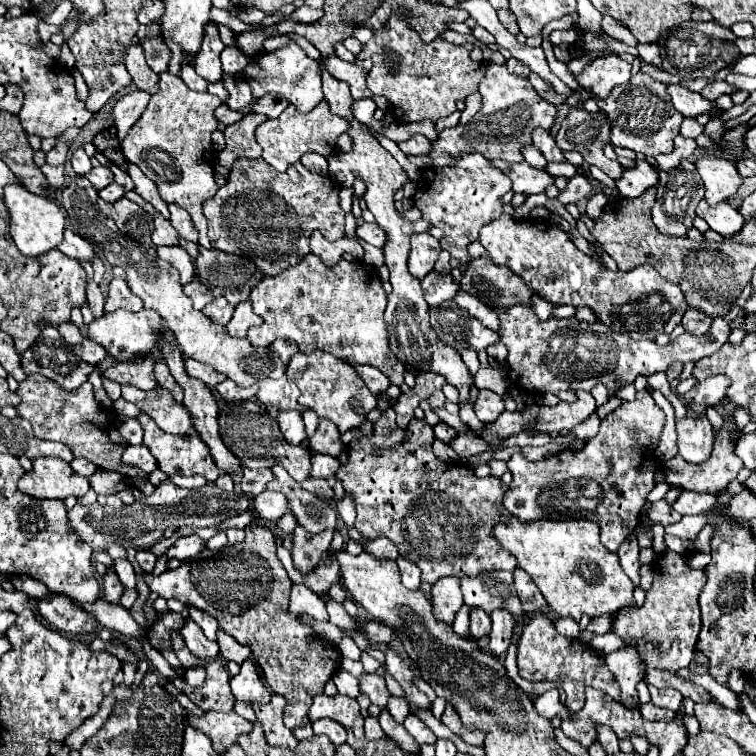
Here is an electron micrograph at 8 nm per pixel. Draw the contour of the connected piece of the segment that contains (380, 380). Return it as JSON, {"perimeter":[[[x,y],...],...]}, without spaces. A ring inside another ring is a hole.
{"perimeter":[[[349,363],[349,365],[353,365],[353,369],[365,381],[365,385],[369,387],[369,391],[373,391],[373,395],[377,395],[379,391],[387,391],[389,379],[381,371],[377,371],[375,367],[369,367],[369,365],[357,365],[357,363]]]}

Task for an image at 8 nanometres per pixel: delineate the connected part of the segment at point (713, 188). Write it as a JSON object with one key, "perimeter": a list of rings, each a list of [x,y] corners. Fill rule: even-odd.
{"perimeter":[[[705,155],[695,161],[701,179],[705,181],[705,201],[713,207],[721,201],[727,201],[741,187],[741,175],[735,165],[723,157]]]}

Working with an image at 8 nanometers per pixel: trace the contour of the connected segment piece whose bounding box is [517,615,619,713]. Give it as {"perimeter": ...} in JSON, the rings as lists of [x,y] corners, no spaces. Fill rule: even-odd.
{"perimeter":[[[545,615],[533,617],[517,643],[517,667],[519,675],[527,681],[551,681],[559,683],[559,687],[567,695],[567,707],[569,711],[577,713],[585,705],[585,687],[595,687],[603,693],[607,693],[611,699],[619,701],[619,691],[617,691],[617,681],[613,679],[613,673],[605,665],[605,657],[597,655],[597,651],[579,639],[567,639],[557,633],[551,619]]]}

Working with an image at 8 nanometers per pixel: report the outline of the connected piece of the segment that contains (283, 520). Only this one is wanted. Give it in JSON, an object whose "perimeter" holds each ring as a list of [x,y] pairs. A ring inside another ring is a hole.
{"perimeter":[[[285,513],[283,517],[279,517],[279,519],[275,521],[275,525],[277,525],[277,529],[283,531],[283,533],[293,533],[293,529],[297,527],[297,521],[295,521],[295,515],[293,515],[293,513]]]}

